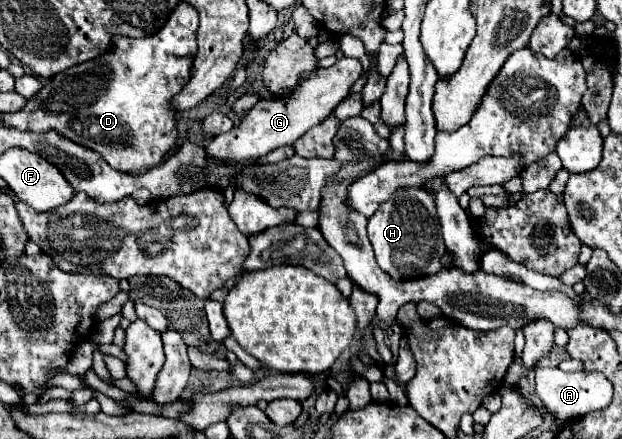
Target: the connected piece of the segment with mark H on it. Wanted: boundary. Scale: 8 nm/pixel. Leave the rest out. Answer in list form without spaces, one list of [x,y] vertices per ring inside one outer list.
[[[402,188],[396,192],[396,198],[390,198],[386,204],[382,204],[374,216],[368,218],[368,236],[376,254],[376,262],[392,280],[416,280],[422,276],[432,276],[442,270],[440,258],[444,256],[446,248],[442,244],[442,232],[440,232],[440,220],[434,206],[432,196],[422,188]]]

